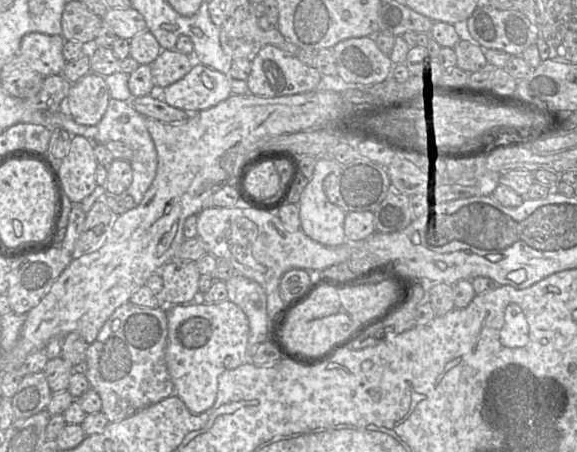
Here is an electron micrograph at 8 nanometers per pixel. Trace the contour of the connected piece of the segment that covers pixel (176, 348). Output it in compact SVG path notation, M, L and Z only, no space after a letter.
M228 299L213 304L191 302L167 305L162 308L165 309L167 315L165 360L174 385L174 395L182 400L191 413L201 414L210 409L216 400L219 376L248 361L248 318L238 305Z

